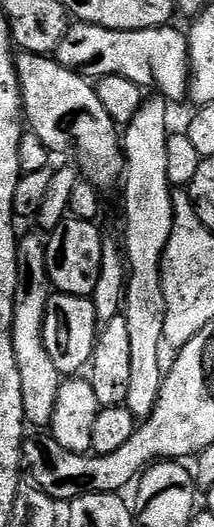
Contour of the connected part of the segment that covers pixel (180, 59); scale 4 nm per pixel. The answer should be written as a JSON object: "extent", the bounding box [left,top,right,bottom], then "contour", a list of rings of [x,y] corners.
{"extent":[52,22,190,102],"contour":[[[74,22],[66,29],[58,48],[52,53],[53,59],[73,72],[79,72],[87,78],[101,78],[104,76],[119,76],[136,82],[139,88],[149,90],[155,88],[155,93],[161,94],[167,101],[173,102],[188,92],[190,78],[190,45],[185,31],[177,32],[174,26],[160,28],[145,28],[144,30],[112,30],[95,24]]]}

